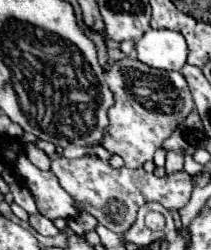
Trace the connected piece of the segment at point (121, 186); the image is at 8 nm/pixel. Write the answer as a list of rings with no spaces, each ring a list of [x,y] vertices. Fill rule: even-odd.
[[[82,156],[82,158],[56,158],[52,160],[52,172],[60,180],[60,186],[76,200],[78,208],[82,212],[90,212],[100,224],[110,228],[116,234],[126,232],[134,220],[140,206],[144,206],[150,200],[160,202],[166,208],[180,210],[188,204],[192,194],[192,180],[186,172],[176,172],[170,176],[154,176],[148,174],[144,168],[130,170],[126,166],[112,168],[106,160],[98,156]]]

